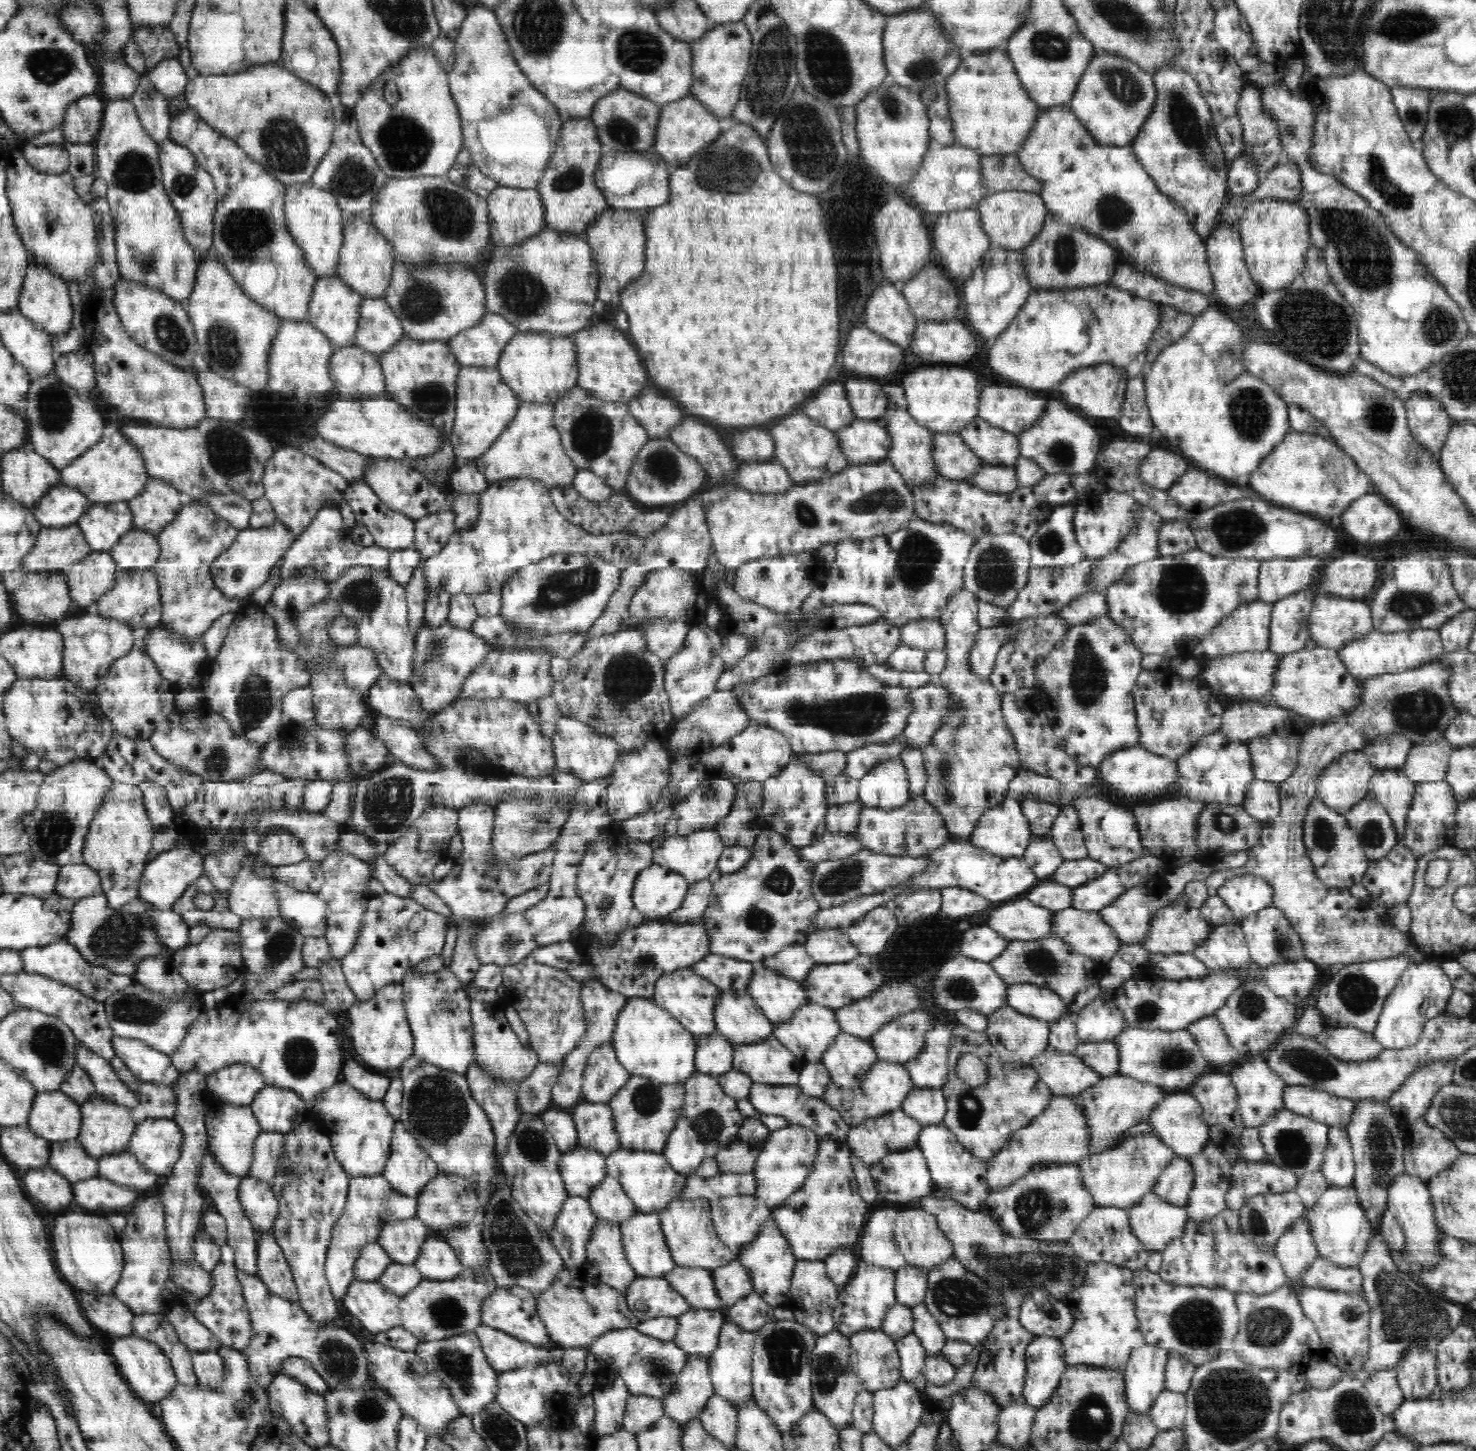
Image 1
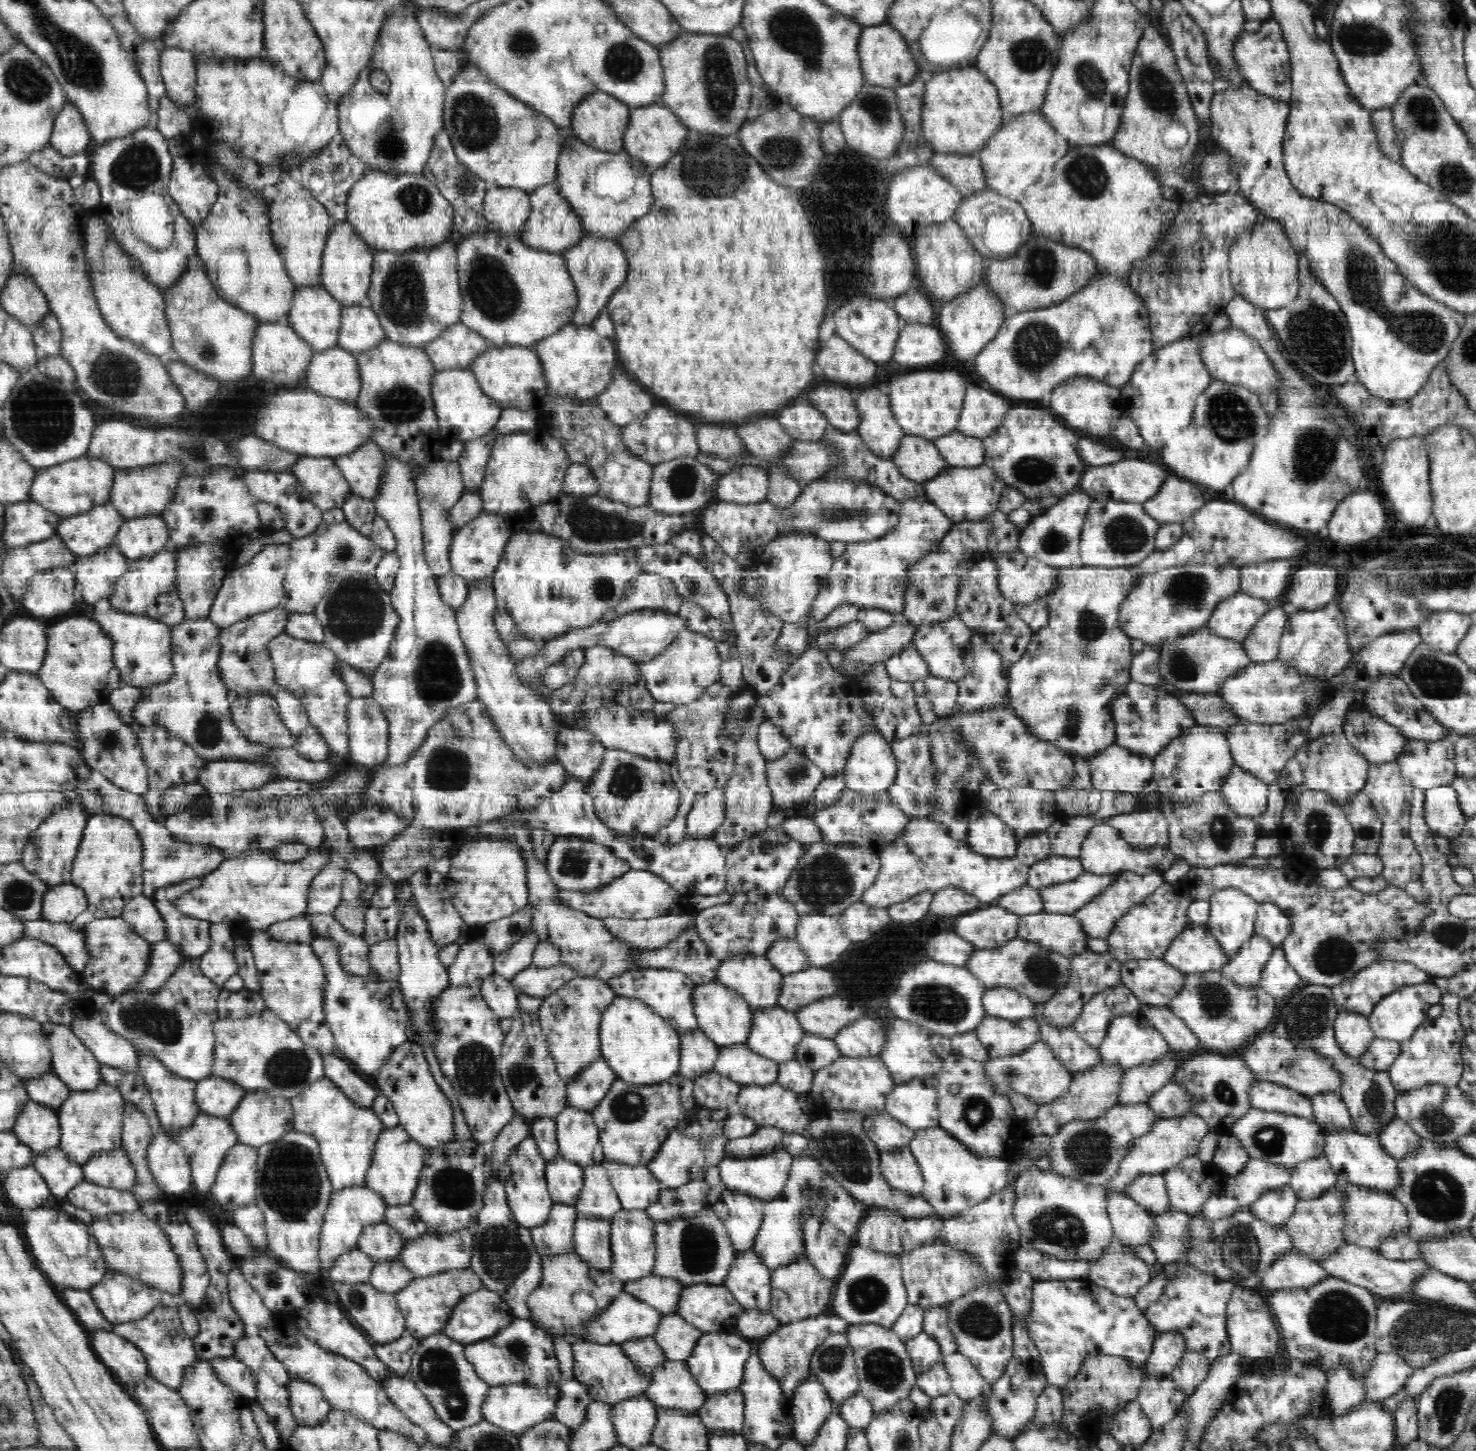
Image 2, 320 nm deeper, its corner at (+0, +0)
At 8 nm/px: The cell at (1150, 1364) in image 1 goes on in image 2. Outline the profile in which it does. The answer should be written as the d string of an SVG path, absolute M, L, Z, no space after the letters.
M1176 1331L1157 1333L1156 1340L1150 1352L1146 1364L1144 1364L1144 1376L1152 1375L1156 1379L1170 1375L1180 1364L1182 1356L1186 1352L1186 1337Z

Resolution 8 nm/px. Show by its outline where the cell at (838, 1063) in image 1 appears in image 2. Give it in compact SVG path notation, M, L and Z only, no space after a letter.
M806 1033L802 1036L793 1059L816 1072L832 1065L841 1056L841 1052L838 1051L838 1044L834 1043L833 1039Z

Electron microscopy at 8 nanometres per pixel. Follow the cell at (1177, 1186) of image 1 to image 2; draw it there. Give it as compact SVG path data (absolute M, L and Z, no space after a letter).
M1163 1173L1137 1176L1125 1188L1125 1194L1152 1214L1164 1213L1171 1206Z

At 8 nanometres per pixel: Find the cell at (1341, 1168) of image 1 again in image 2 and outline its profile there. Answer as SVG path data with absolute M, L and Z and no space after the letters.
M1337 1091L1312 1095L1310 1099L1313 1106L1313 1116L1324 1135L1354 1130L1348 1107Z

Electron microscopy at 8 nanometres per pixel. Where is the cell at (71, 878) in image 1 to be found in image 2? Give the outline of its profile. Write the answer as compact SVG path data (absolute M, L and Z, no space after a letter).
M68 884L51 886L42 903L41 919L48 922L73 922L78 914L87 909L85 892Z

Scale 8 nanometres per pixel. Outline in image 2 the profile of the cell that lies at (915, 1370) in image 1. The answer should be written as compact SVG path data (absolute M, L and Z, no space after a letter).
M920 1332L918 1336L905 1340L905 1343L917 1375L930 1370L934 1364L943 1360L940 1345L925 1332Z

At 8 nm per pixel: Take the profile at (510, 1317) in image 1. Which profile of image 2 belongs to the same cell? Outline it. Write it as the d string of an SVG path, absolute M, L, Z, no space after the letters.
M480 1287L476 1292L466 1295L453 1311L450 1313L448 1322L440 1331L449 1336L452 1340L457 1340L464 1345L494 1336L502 1328L508 1326L515 1316L508 1303L499 1295L498 1292L488 1290L486 1287Z

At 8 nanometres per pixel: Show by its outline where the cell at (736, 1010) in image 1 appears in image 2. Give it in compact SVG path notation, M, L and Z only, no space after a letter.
M717 980L710 981L693 988L692 1001L698 1030L707 1038L710 1038L720 1048L746 1043L750 1030L753 1028L754 1010L735 990L724 986Z

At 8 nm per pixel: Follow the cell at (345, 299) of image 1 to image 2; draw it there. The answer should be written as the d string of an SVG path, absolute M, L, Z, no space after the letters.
M321 286L297 287L290 312L285 321L316 353L337 346L342 304Z

